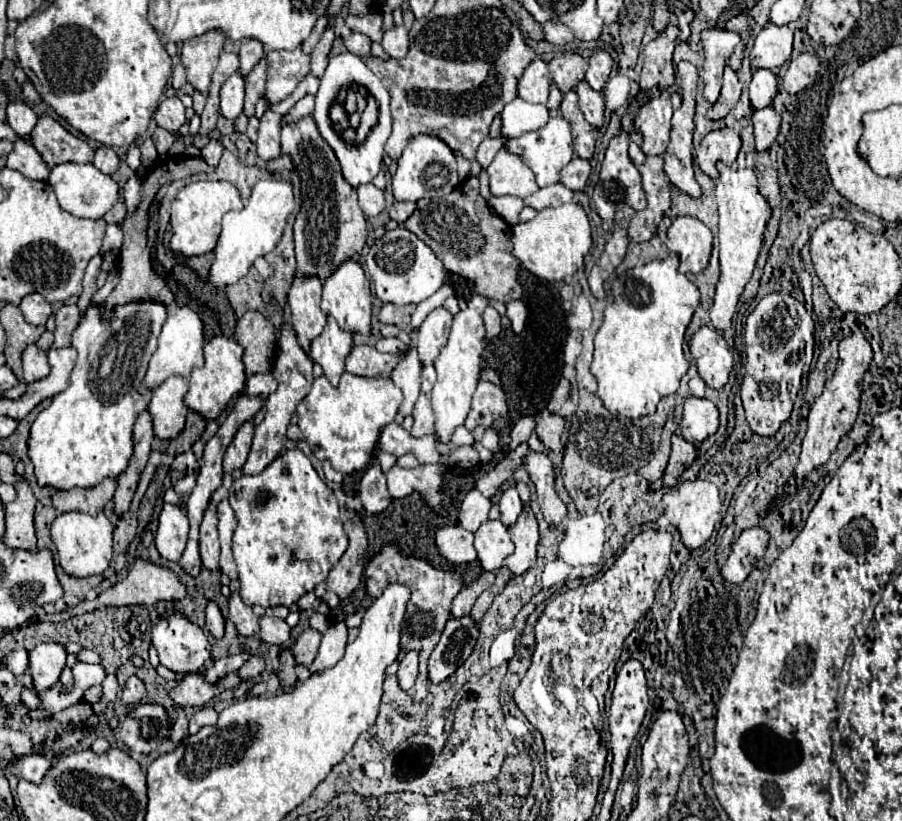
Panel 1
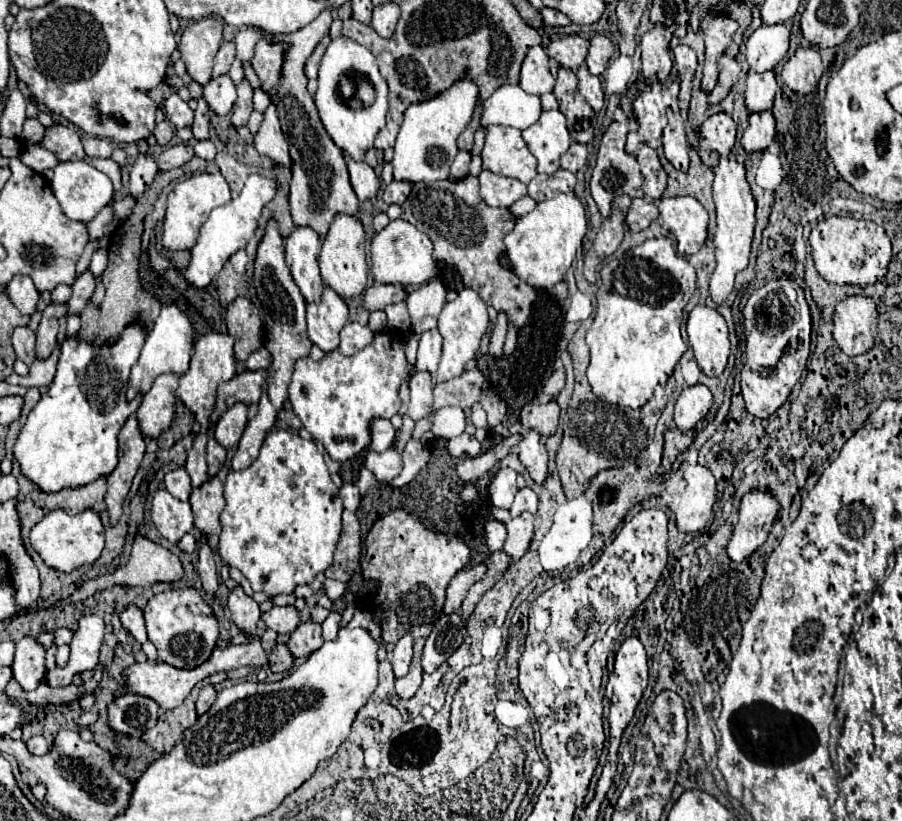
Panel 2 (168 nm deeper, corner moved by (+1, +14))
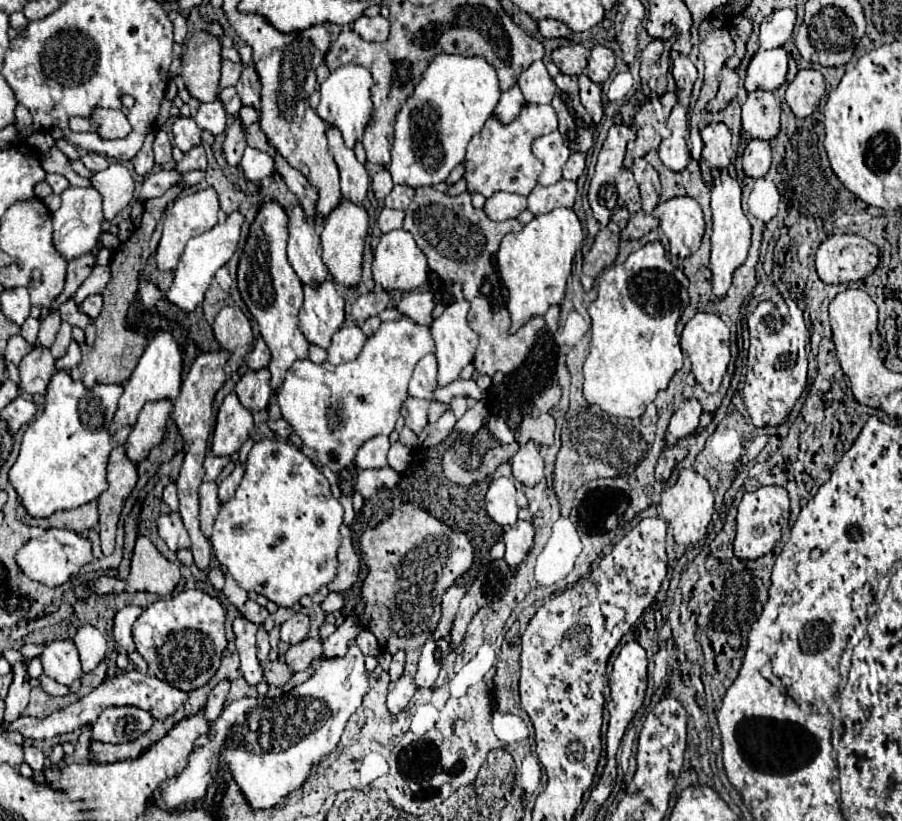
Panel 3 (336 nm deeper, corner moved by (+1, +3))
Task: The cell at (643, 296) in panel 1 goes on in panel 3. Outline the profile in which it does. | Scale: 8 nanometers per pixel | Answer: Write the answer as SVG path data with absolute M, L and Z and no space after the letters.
M658 241L646 243L644 247L634 251L624 263L612 265L610 269L606 269L600 275L600 279L598 279L598 297L596 297L596 301L592 305L588 305L588 313L590 313L590 319L592 319L592 339L590 339L590 355L584 361L584 397L586 397L586 401L590 405L598 405L608 415L622 415L622 417L630 417L630 419L642 417L642 413L646 411L646 405L656 399L658 391L668 387L668 383L674 377L674 373L682 367L682 351L680 351L680 339L676 335L676 323L680 321L680 315L682 315L682 311L684 311L684 307L688 303L690 303L690 297L688 297L688 277L670 263L662 243L658 243Z

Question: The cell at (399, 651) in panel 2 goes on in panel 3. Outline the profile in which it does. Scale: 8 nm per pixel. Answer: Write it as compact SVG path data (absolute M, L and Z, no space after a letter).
M398 651L392 659L392 665L390 665L390 679L392 681L398 681L402 677L402 671L404 671L404 651Z

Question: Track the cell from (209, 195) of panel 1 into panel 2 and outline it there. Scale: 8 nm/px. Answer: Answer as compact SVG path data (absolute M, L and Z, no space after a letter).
M194 174L174 186L168 194L168 210L164 218L164 238L162 246L166 250L190 250L196 244L198 230L206 222L208 214L230 200L230 188L222 174Z

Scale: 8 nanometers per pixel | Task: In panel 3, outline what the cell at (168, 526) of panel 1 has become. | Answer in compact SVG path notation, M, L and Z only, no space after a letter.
M176 513L160 515L156 521L156 527L158 527L158 535L170 547L170 551L180 551L190 547L190 537L180 515Z

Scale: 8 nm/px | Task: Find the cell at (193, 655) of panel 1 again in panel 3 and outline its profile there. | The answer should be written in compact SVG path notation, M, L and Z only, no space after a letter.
M184 589L148 605L132 627L136 651L146 659L148 669L162 681L182 691L202 687L218 671L226 649L226 611L218 599L198 589Z

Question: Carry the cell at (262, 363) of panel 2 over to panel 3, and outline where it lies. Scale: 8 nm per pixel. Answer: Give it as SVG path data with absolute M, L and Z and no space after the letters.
M256 339L254 343L254 349L250 351L250 355L246 357L246 365L252 369L252 371L258 371L258 369L264 369L268 367L270 363L270 351L266 347L266 343L262 339Z

